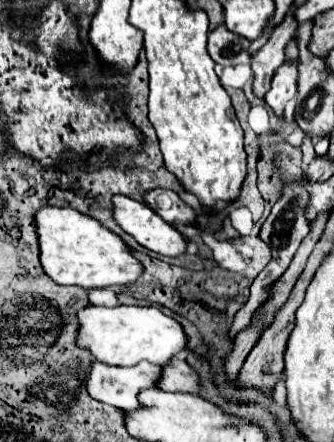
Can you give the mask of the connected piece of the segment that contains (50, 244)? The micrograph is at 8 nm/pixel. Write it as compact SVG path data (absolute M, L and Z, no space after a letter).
M42 207L36 213L36 225L42 267L60 285L80 285L84 289L128 285L144 273L144 265L132 255L132 249L122 241L122 237L90 215L68 207Z

